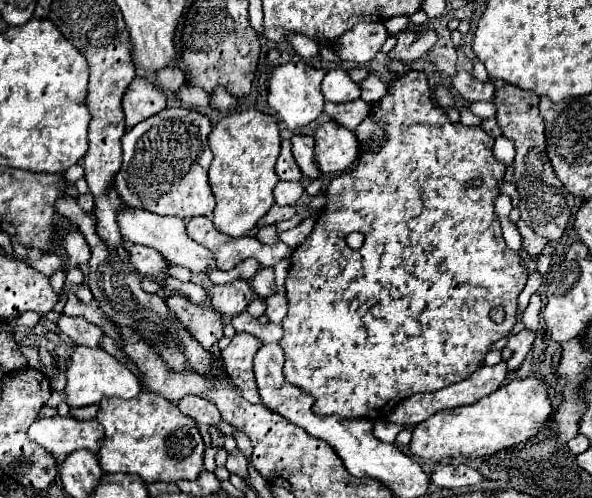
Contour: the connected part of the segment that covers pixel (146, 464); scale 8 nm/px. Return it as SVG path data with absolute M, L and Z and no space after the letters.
M151 392L137 398L103 398L99 402L97 420L105 430L103 444L97 452L105 472L137 474L143 482L179 482L195 480L203 470L205 444L195 420L181 414L179 408Z

